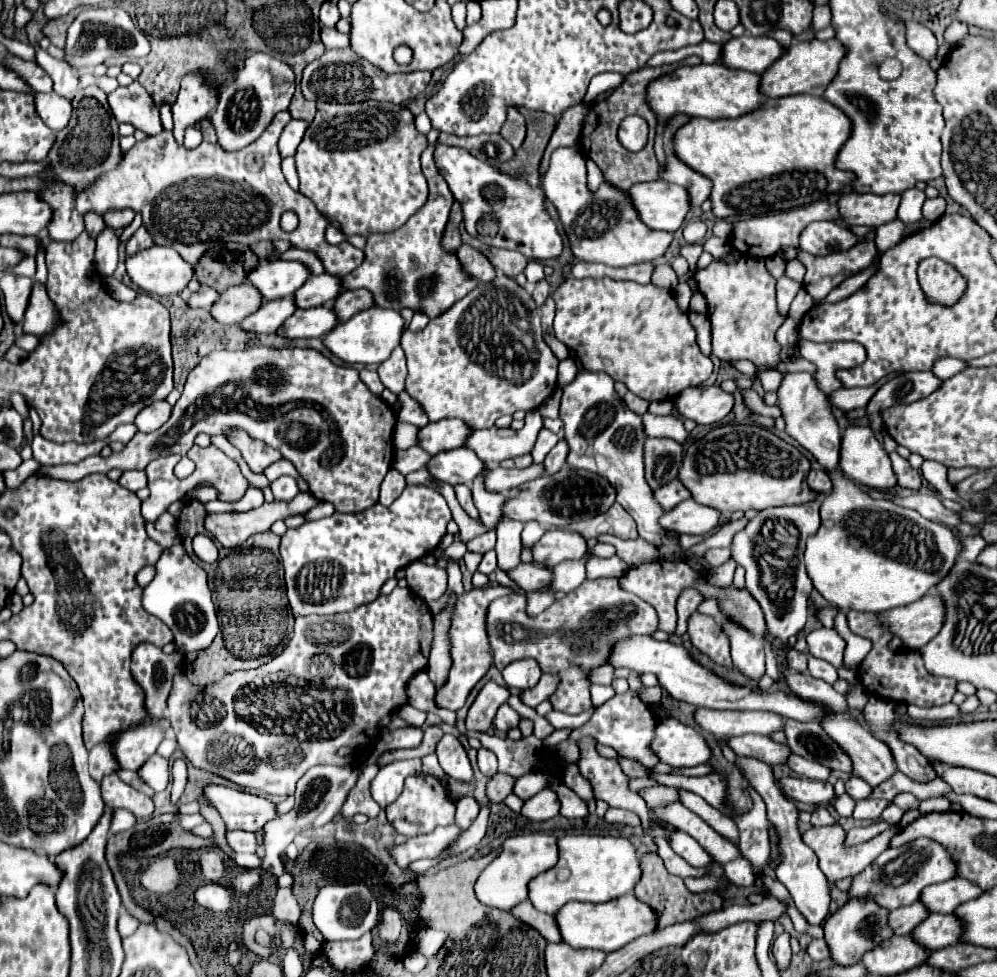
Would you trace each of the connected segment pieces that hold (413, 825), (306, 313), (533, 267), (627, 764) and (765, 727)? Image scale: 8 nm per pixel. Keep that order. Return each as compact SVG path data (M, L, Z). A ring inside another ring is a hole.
M416 774L408 776L402 794L398 796L396 802L392 802L386 808L388 822L396 828L398 834L412 838L420 834L432 832L436 826L448 826L454 824L454 814L456 814L456 802L448 794L438 794L438 780L434 776L426 774Z
M316 306L296 310L278 330L284 338L320 338L338 324L334 308Z
M529 262L528 268L524 270L524 274L526 274L526 278L528 278L528 282L536 282L536 280L545 279L544 273L544 264L540 262Z
M622 758L620 760L620 766L622 766L622 772L628 776L628 778L646 778L648 776L648 770L636 762L636 760L628 760L628 758Z
M698 708L696 722L700 728L712 732L716 738L722 736L744 736L744 734L774 734L784 732L786 720L774 712L734 712L734 710L710 710Z

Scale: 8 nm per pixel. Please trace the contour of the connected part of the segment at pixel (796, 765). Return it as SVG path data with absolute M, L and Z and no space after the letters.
M792 754L788 758L788 768L792 772L796 772L798 776L804 776L804 778L810 778L810 780L828 780L830 776L830 768L824 768L822 764L816 764L812 760L806 760L806 758L800 758L796 754Z

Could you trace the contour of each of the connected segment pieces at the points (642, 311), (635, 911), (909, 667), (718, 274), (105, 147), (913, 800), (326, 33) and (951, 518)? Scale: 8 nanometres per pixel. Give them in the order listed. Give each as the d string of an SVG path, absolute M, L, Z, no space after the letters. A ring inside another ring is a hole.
M570 276L552 292L552 298L556 302L556 338L576 352L582 368L596 366L598 372L606 372L614 380L626 384L630 392L648 402L674 400L684 388L700 386L712 374L712 360L700 352L696 344L696 332L688 322L688 316L678 310L678 304L670 290L656 288L652 284L640 286L636 282L612 278L578 280Z
M634 894L620 896L616 900L604 904L588 904L588 902L568 902L556 914L562 940L572 948L594 948L604 952L614 952L636 940L638 936L652 934L658 926L658 914L654 908L638 900Z
M852 610L852 612L848 612L848 626L854 634L866 636L874 642L874 648L872 648L870 656L866 656L862 660L862 664L858 666L860 680L870 694L886 698L886 700L916 704L916 706L942 706L942 704L948 704L952 700L952 696L956 692L956 680L928 674L918 650L892 652L888 648L888 640L892 636L878 624L876 614L864 614L864 612L854 612Z
M740 256L736 262L726 262L724 258L712 260L706 268L696 270L694 274L698 290L708 300L708 318L712 324L712 354L724 362L730 360L750 360L756 366L760 364L778 364L780 344L774 334L784 324L784 316L776 308L776 278L766 270L764 260L756 260L754 256Z
M94 86L78 88L72 100L72 108L72 120L68 122L68 128L54 132L56 140L48 152L48 160L56 176L60 176L60 180L72 184L72 188L80 192L80 188L86 188L100 174L116 170L120 158L124 158L124 152L120 148L118 120L112 116L104 92L100 92Z
M898 794L896 798L894 798L894 804L898 806L898 808L902 808L904 812L908 812L908 810L916 810L918 806L920 806L920 800L916 798L916 796L912 796L912 794Z
M322 28L322 43L328 50L330 48L348 48L350 46L350 36L342 34L336 28Z
M914 494L914 496L908 496L908 498L898 496L894 502L898 506L912 508L912 510L920 512L924 518L940 522L940 524L950 526L950 528L962 524L962 516L958 512L952 512L952 510L944 508L944 504L936 496L922 496L922 494Z

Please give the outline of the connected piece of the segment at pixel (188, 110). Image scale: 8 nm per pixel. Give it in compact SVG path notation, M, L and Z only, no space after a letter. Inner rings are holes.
M202 72L186 74L180 94L172 106L174 114L174 138L182 144L184 128L210 114L218 104L218 88L210 86Z

